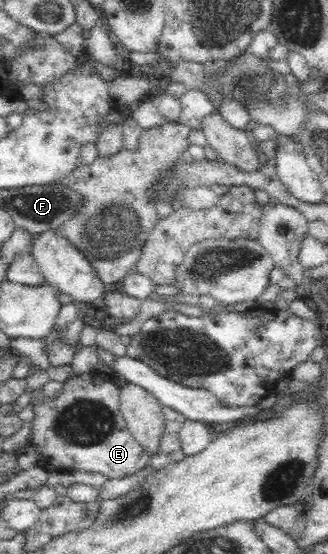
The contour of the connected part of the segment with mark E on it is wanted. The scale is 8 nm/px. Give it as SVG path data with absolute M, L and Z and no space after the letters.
M97 370L64 381L60 394L47 401L33 402L34 419L28 444L40 455L40 465L47 471L64 470L103 474L108 479L119 479L133 475L146 467L152 458L141 442L137 442L127 427L125 416L120 410L120 388Z

